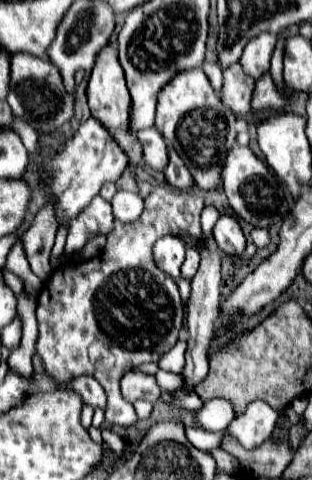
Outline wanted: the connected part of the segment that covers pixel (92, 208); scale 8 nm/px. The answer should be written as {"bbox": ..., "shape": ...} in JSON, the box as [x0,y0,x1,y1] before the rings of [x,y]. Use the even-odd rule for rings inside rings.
{"bbox":[65,196,115,254],"shape":[[[101,196],[93,198],[93,202],[85,210],[81,210],[77,218],[73,218],[69,226],[65,252],[67,254],[79,252],[97,234],[109,234],[113,230],[113,220],[115,218],[111,204],[105,202]]]}

